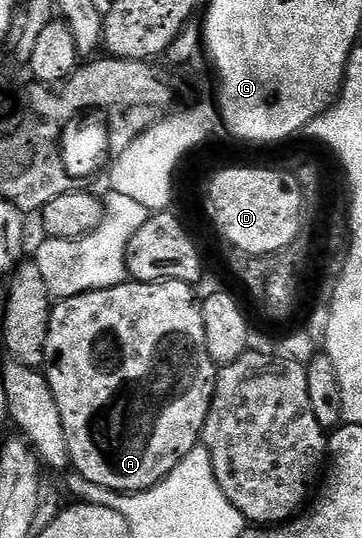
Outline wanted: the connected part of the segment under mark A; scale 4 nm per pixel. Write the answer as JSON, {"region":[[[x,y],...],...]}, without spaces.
{"region":[[[168,279],[156,283],[128,281],[118,283],[116,287],[109,289],[90,291],[84,295],[75,295],[71,299],[61,299],[52,306],[49,337],[45,345],[45,374],[53,389],[57,409],[61,409],[61,425],[65,429],[69,445],[70,464],[73,466],[74,474],[81,476],[85,481],[101,485],[116,493],[148,491],[150,487],[156,487],[193,448],[200,446],[203,426],[209,417],[215,392],[217,365],[213,357],[209,357],[209,345],[205,345],[203,304],[200,296],[195,296],[195,290],[192,284],[185,281]]]}

